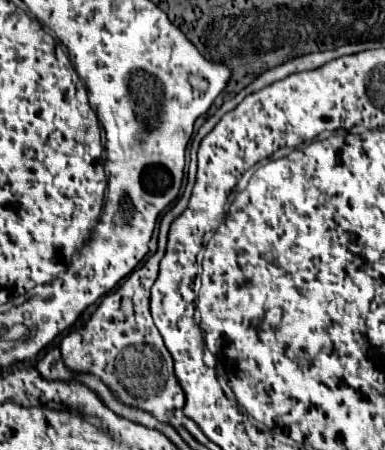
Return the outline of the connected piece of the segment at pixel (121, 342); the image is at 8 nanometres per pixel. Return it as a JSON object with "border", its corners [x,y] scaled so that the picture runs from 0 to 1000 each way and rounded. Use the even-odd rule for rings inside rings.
{"border":[[[925,96],[925,100],[899,100],[899,104],[883,104],[883,109],[868,109],[868,113],[836,113],[836,118],[810,118],[810,122],[790,122],[790,127],[774,127],[774,131],[758,131],[738,144],[722,144],[691,162],[681,162],[655,189],[644,189],[639,198],[629,198],[608,220],[587,224],[566,247],[543,260],[519,282],[512,298],[499,307],[494,322],[494,362],[486,382],[486,409],[473,433],[462,440],[462,447],[431,471],[413,500],[410,524],[410,551],[400,567],[379,576],[379,584],[369,593],[358,593],[301,647],[281,651],[265,673],[255,678],[255,687],[234,700],[234,709],[223,713],[223,722],[213,731],[197,731],[197,736],[182,736],[166,753],[166,762],[156,762],[161,771],[161,784],[156,784],[156,771],[135,771],[99,807],[94,807],[94,820],[104,824],[109,838],[119,842],[203,842],[213,851],[223,851],[239,869],[255,873],[260,887],[275,891],[275,900],[286,904],[301,882],[296,873],[306,878],[306,887],[327,900],[343,900],[343,904],[358,904],[358,909],[374,909],[374,913],[390,913],[400,918],[410,931],[421,936],[468,936],[478,931],[478,918],[473,918],[473,904],[478,904],[478,873],[473,873],[473,860],[462,856],[462,842],[452,838],[452,807],[447,807],[447,793],[436,784],[436,776],[426,771],[421,762],[421,749],[395,713],[395,700],[390,696],[390,642],[405,624],[413,604],[413,584],[431,560],[436,516],[447,491],[470,478],[488,458],[491,442],[499,431],[499,420],[506,409],[512,384],[512,338],[514,327],[525,309],[540,298],[566,264],[603,247],[639,211],[660,207],[660,202],[675,202],[696,189],[706,189],[712,180],[722,176],[738,176],[758,162],[779,162],[779,158],[810,158],[810,153],[826,153],[836,144],[847,144],[852,136],[862,131],[878,131],[888,122],[919,122],[919,118],[935,118],[935,113],[951,113],[945,96]],[[171,811],[182,820],[171,820]],[[192,824],[223,824],[223,829],[192,829]],[[244,833],[255,833],[296,873],[286,873],[286,864],[255,847]]]}

